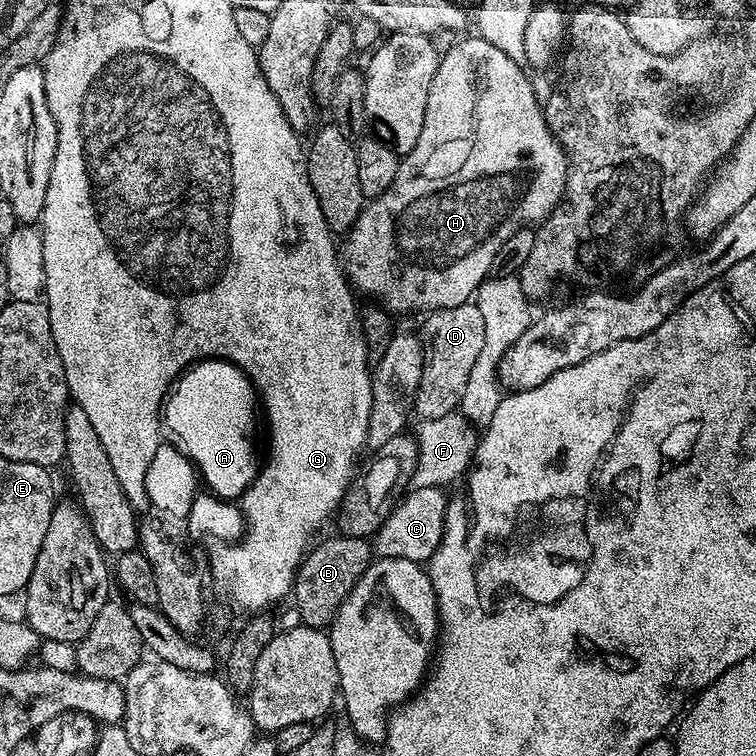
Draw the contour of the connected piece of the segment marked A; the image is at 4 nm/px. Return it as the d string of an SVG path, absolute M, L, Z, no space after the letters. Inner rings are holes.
M203 360L192 365L176 381L168 394L163 411L165 427L172 430L180 440L179 445L195 466L201 479L208 484L207 489L222 499L236 500L243 496L259 472L256 464L254 434L256 432L256 412L258 416L258 396L240 368L225 360Z

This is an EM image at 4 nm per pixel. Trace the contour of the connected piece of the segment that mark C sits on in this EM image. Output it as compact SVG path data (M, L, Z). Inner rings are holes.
M413 487L404 501L393 507L391 514L382 522L374 537L377 557L406 559L423 565L432 557L444 538L444 519L450 511L450 503L444 497L445 489Z

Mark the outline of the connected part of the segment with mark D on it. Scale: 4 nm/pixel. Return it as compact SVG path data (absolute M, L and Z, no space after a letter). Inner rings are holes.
M474 302L450 306L423 317L423 346L426 349L421 384L417 388L414 412L420 420L442 418L459 409L466 382L478 361L485 341L485 321Z

